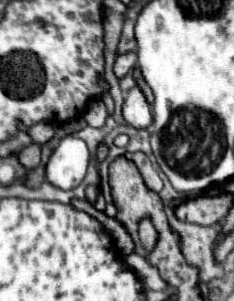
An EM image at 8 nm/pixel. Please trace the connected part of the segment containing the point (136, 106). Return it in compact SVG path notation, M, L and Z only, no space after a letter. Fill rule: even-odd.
M134 87L128 91L122 113L124 113L126 123L136 129L146 129L148 125L152 125L152 111L150 111L150 105L148 105L144 93L140 91L140 87Z

